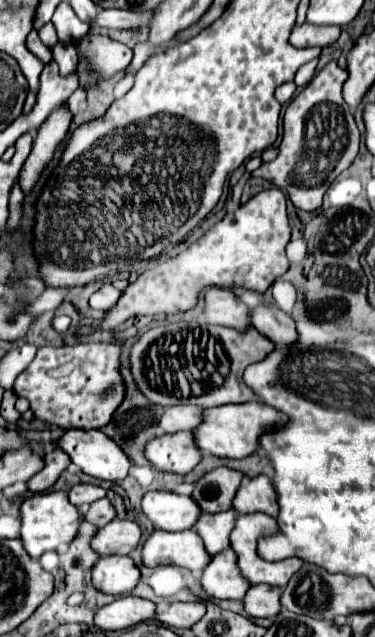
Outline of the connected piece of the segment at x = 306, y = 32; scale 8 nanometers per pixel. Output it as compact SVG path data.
M312 23L294 25L290 33L290 45L294 47L328 47L338 41L340 27L318 27Z

